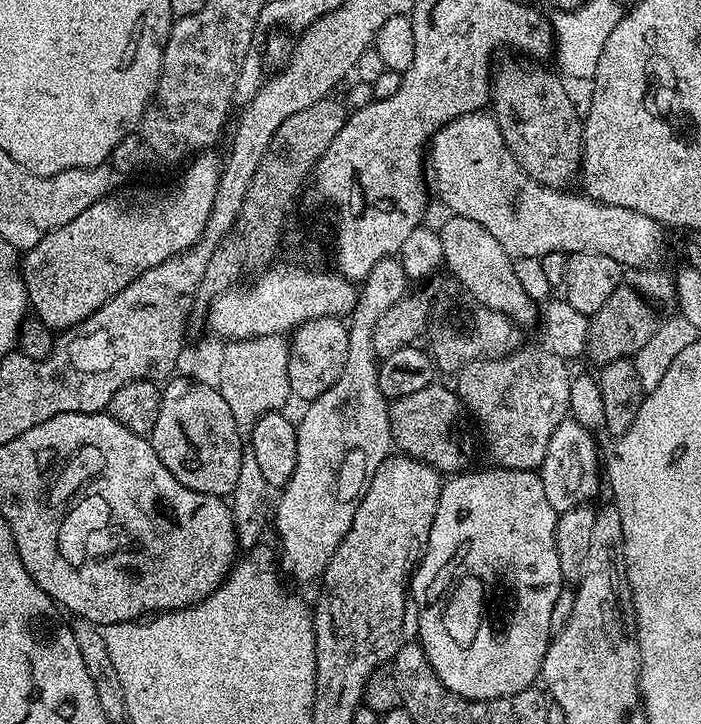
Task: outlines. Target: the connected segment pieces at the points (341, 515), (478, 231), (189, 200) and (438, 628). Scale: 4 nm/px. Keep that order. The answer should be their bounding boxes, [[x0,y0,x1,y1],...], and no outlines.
[[272,256,410,582],[439,215,540,328],[22,150,222,330],[410,466,562,700]]

